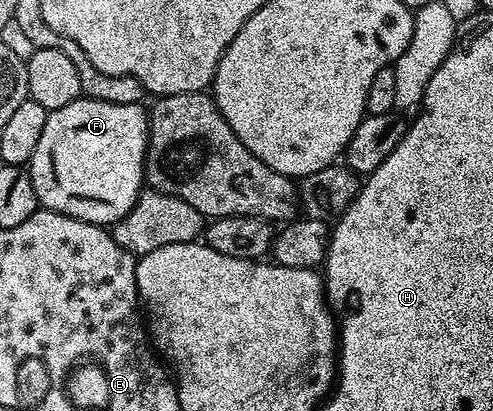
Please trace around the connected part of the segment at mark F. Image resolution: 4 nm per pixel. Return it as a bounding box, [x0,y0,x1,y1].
[29,96,149,227]

